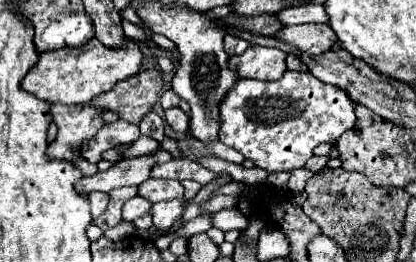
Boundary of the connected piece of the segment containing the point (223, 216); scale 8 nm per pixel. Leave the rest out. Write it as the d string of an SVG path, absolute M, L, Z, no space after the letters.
M231 207L231 209L223 209L219 213L213 215L213 225L221 231L231 231L231 229L237 229L237 231L243 231L247 229L249 225L249 217L247 213L243 213L241 209L237 207Z

